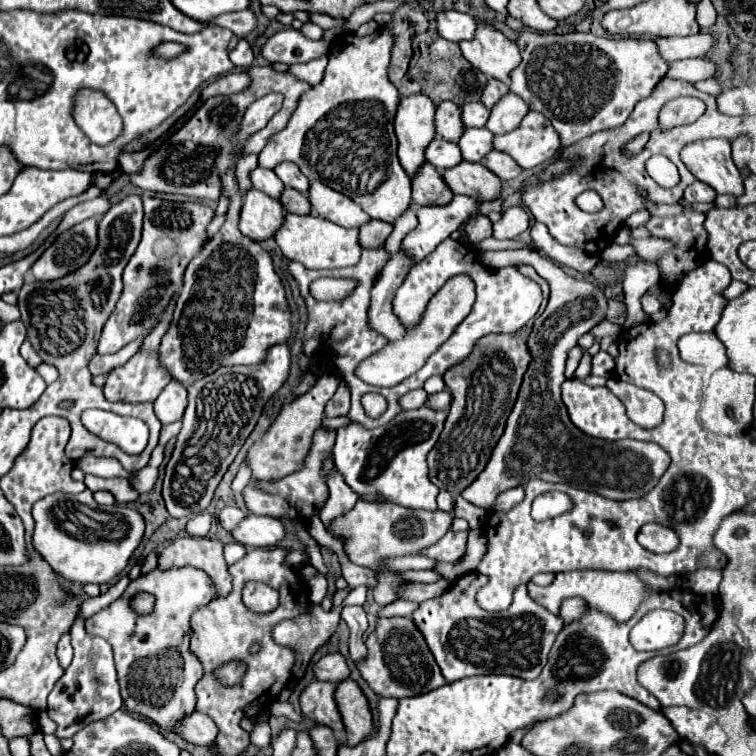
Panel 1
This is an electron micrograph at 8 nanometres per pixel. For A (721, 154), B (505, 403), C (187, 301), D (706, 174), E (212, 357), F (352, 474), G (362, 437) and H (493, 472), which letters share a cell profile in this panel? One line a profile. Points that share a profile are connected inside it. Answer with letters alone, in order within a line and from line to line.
A D
B
C E
F G
H

